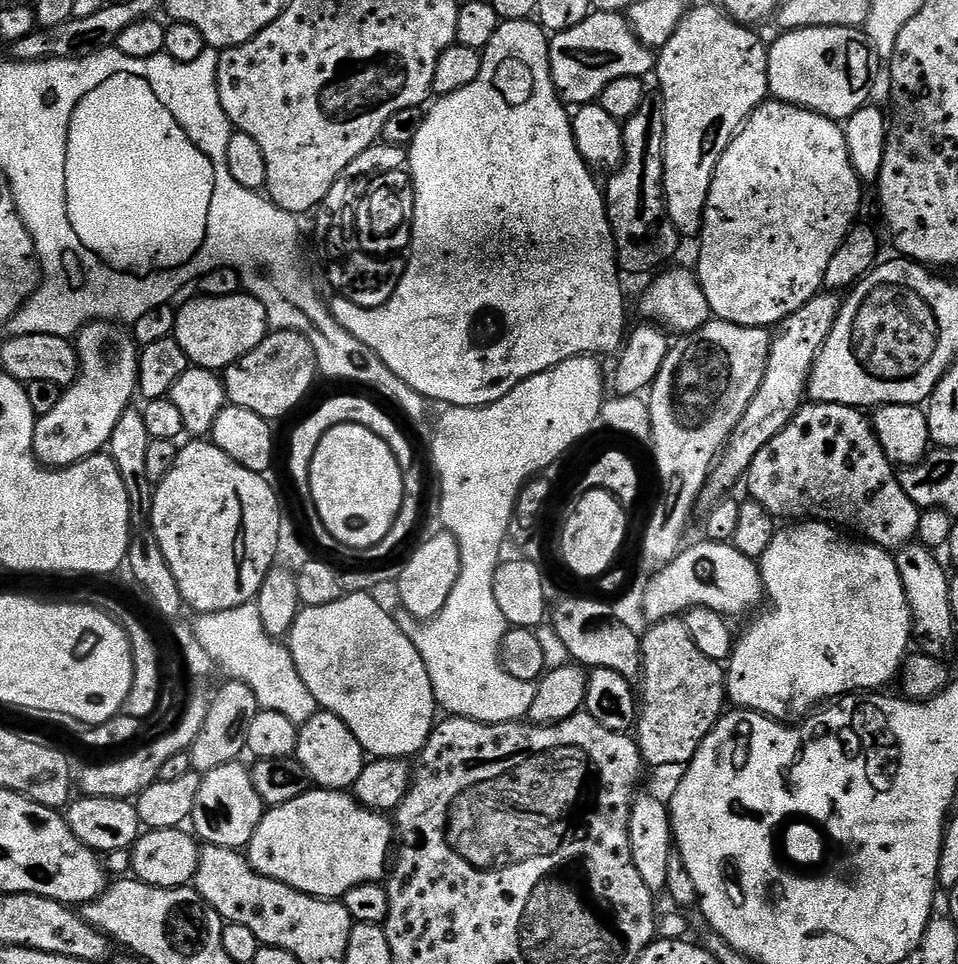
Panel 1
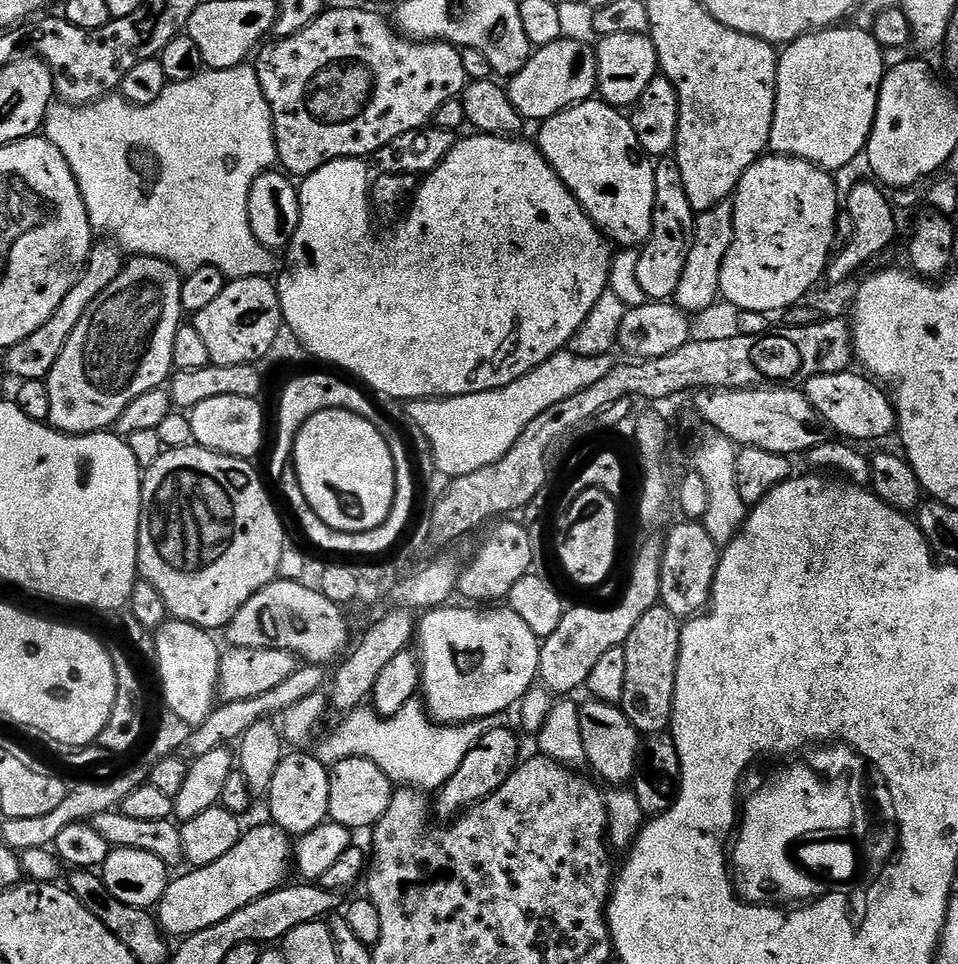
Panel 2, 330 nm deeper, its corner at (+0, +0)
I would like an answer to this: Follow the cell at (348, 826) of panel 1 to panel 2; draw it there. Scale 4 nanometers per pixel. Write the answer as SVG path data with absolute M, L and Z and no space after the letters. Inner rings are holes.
M265 822L249 832L247 829L230 854L222 854L222 858L218 858L218 862L210 862L210 866L192 868L185 876L177 880L175 877L169 883L158 905L159 927L169 937L183 938L194 935L198 930L206 930L206 926L222 922L222 918L230 918L234 910L281 887L285 883L284 875L288 868L290 872L293 856L293 841L288 833L275 824Z

